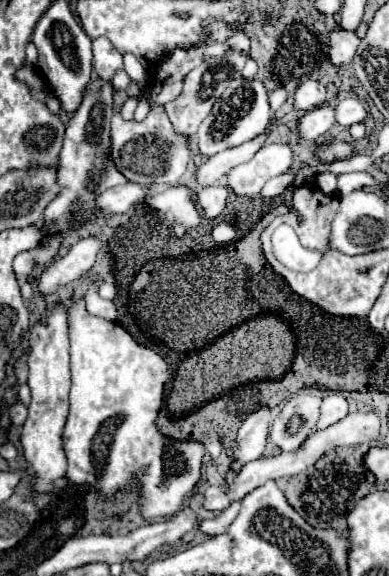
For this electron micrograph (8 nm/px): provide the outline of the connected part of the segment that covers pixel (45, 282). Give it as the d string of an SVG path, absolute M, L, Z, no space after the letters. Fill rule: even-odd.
M83 238L79 242L75 242L65 256L57 258L55 262L51 262L39 276L37 282L37 290L41 296L49 296L53 292L57 292L61 286L87 276L95 256L99 250L99 240L97 238Z

